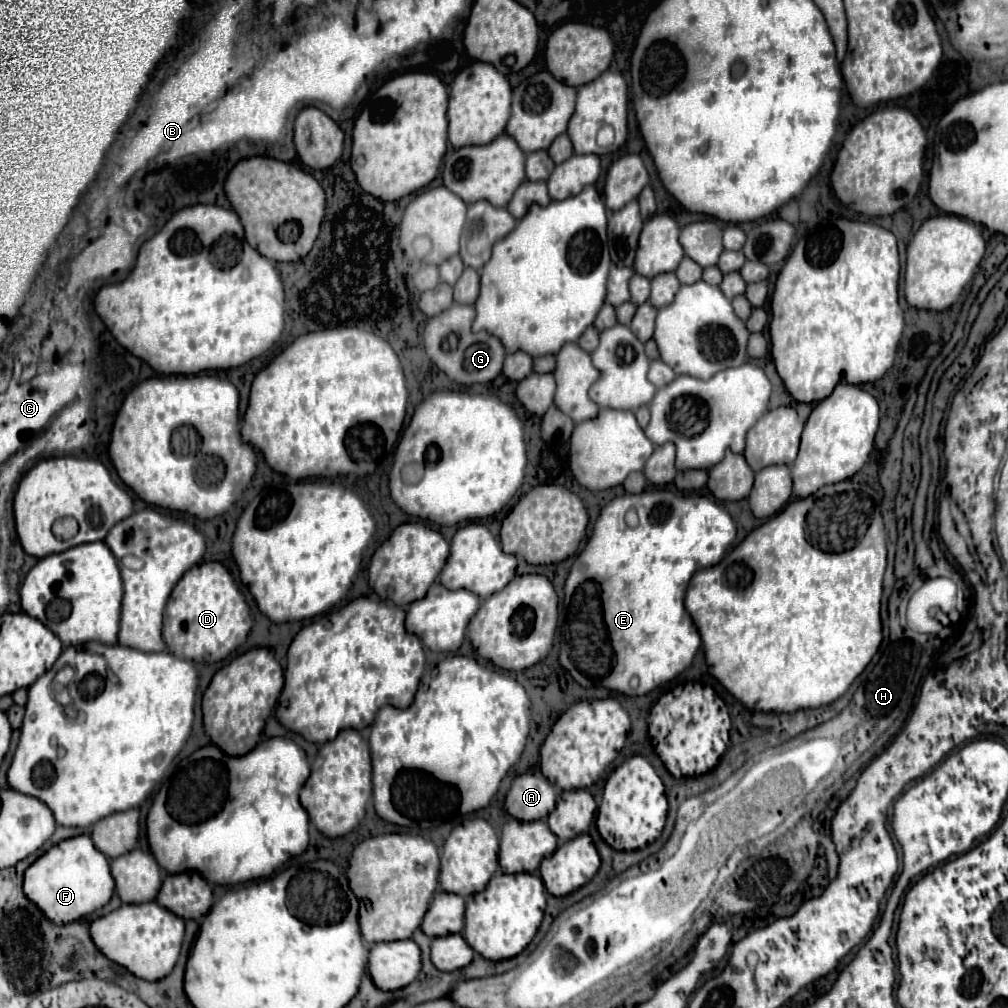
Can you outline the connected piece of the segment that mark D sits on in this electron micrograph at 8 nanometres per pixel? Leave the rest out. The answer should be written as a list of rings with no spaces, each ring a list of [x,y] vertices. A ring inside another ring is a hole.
[[[205,561],[191,567],[173,587],[167,611],[163,619],[167,649],[175,657],[191,659],[195,663],[217,663],[225,659],[247,639],[253,625],[245,597],[233,583],[231,573],[217,561]]]

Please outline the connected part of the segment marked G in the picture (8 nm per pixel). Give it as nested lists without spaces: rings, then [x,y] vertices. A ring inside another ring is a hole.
[[[453,303],[445,313],[431,317],[423,331],[423,343],[425,343],[427,355],[431,357],[431,361],[441,371],[445,371],[453,381],[463,383],[463,385],[493,381],[501,373],[501,365],[505,359],[505,349],[497,337],[489,335],[487,331],[481,331],[481,333],[471,331],[473,319],[475,319],[475,309],[471,305]],[[451,333],[455,333],[459,337],[459,343],[455,349],[447,347],[447,337]]]

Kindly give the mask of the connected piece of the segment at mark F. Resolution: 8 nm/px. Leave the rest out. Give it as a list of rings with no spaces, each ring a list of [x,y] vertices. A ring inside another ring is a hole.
[[[79,835],[53,845],[25,873],[25,895],[57,925],[83,919],[109,903],[113,895],[109,859],[93,845],[89,835]]]

